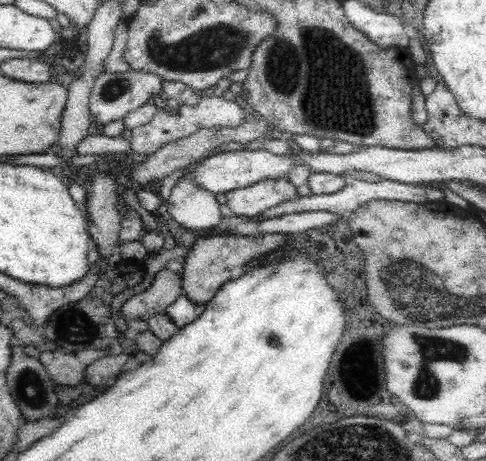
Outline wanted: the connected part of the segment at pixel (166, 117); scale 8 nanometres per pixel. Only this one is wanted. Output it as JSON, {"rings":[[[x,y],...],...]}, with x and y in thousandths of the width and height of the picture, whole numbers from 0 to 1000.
{"rings":[[[416,204],[409,221],[399,232],[377,230],[368,239],[368,247],[362,249],[350,249],[337,236],[323,234],[317,254],[305,267],[270,280],[270,299],[265,302],[270,332],[294,332],[298,338],[309,338],[311,332],[327,328],[337,315],[395,293],[405,280],[486,271],[490,262],[498,260],[508,241],[512,239],[506,228],[432,204]]]}

